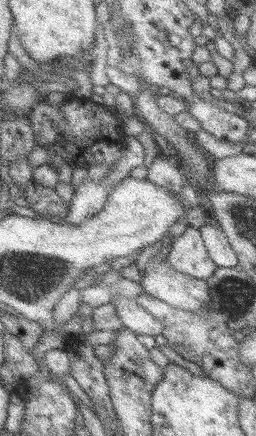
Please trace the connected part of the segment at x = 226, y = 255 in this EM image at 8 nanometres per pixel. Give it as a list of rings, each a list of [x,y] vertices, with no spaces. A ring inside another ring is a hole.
[[[204,225],[199,228],[199,235],[207,252],[207,257],[215,268],[234,268],[236,266],[235,254],[228,246],[226,236],[220,232],[218,227]]]

